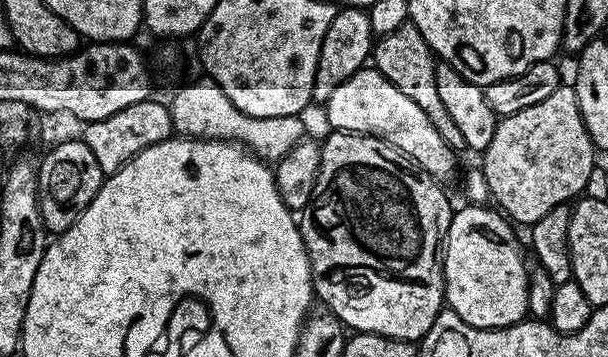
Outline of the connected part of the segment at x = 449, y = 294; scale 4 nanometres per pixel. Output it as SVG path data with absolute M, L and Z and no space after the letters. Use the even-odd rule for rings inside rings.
M466 204L463 210L455 209L450 215L450 227L444 239L444 249L441 251L442 259L442 277L446 279L446 296L445 305L456 312L456 316L460 316L460 320L464 320L468 324L472 324L481 330L497 330L501 331L505 326L511 326L517 322L523 321L527 317L529 300L529 276L526 272L527 255L522 255L522 250L518 247L518 242L514 239L515 227L497 209L491 208L486 204Z

